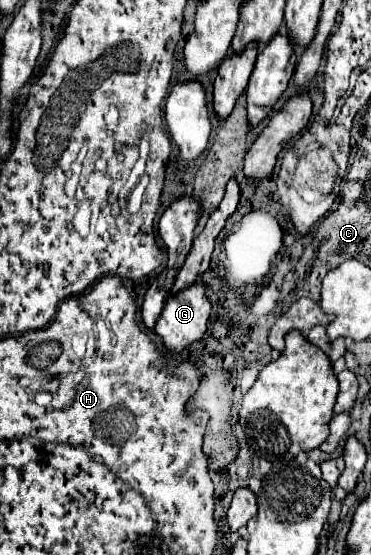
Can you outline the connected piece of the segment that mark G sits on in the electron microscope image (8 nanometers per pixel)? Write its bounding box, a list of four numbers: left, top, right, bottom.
[154,283,210,353]

